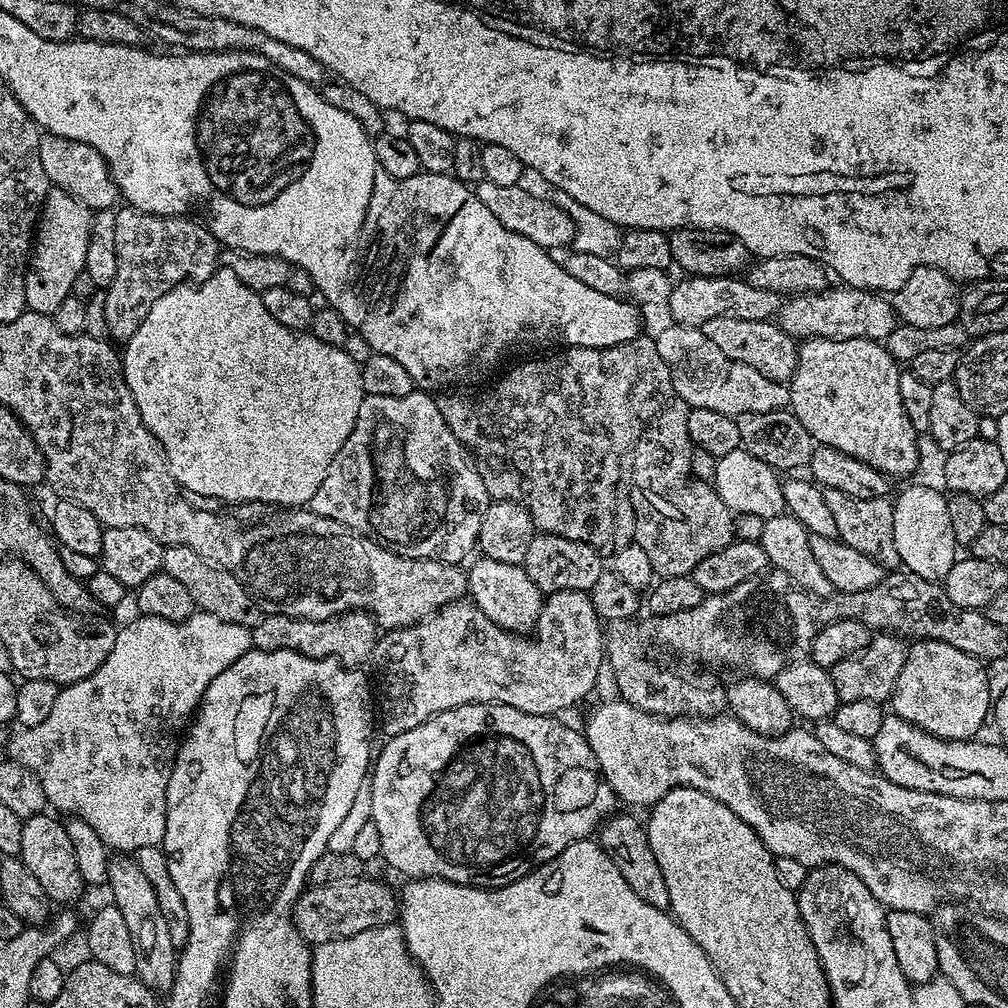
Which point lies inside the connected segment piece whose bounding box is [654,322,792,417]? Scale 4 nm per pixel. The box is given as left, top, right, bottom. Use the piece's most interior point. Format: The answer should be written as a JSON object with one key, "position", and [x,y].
{"position":[704,377]}

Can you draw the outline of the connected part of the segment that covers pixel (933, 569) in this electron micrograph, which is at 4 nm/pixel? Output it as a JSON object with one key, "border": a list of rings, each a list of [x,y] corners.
{"border":[[[912,484],[900,492],[900,497],[895,497],[892,509],[894,510],[894,544],[898,546],[900,563],[905,569],[918,578],[943,581],[949,568],[953,568],[958,559],[958,545],[954,538],[954,526],[950,526],[950,506],[948,496],[939,487],[931,488],[928,484]]]}

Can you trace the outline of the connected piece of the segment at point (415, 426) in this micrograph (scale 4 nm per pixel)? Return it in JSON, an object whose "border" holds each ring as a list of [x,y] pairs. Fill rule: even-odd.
{"border":[[[413,390],[402,398],[364,397],[362,406],[358,406],[354,430],[342,442],[342,450],[334,454],[322,486],[314,490],[310,510],[322,518],[342,522],[399,556],[460,564],[477,547],[478,526],[482,526],[482,514],[486,514],[489,503],[488,491],[475,464],[464,445],[454,438],[450,426],[446,426],[435,399],[427,391]]]}

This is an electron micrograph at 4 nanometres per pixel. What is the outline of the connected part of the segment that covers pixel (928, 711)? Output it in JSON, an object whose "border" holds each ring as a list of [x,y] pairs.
{"border":[[[917,639],[908,649],[908,657],[902,666],[902,674],[898,674],[896,690],[892,693],[890,708],[895,715],[907,724],[913,724],[939,740],[971,740],[979,737],[980,727],[984,719],[989,719],[994,708],[994,688],[988,685],[988,672],[983,663],[975,656],[958,650],[958,646],[950,646],[937,640]]]}

